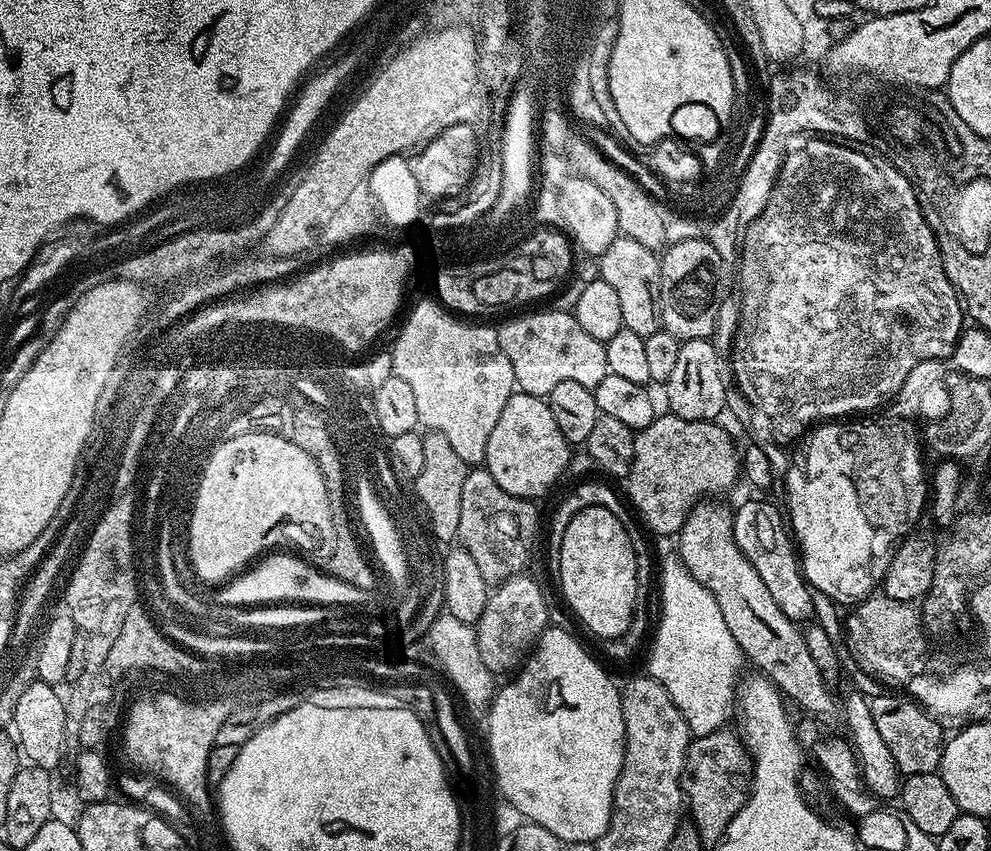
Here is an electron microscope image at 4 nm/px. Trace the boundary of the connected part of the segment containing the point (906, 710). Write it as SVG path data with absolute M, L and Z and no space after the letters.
M896 694L896 695L900 695L900 696L876 696L875 697L873 695L871 699L869 699L868 705L870 706L870 714L874 714L874 723L877 724L880 736L886 742L886 747L890 749L890 755L894 757L894 762L898 766L898 770L904 776L913 776L914 774L930 774L931 772L937 771L937 769L939 769L940 767L940 753L942 751L942 736L940 740L941 721L937 719L937 717L933 715L931 712L921 708L920 705L917 704L915 700L909 698L907 695L904 695L904 694Z

